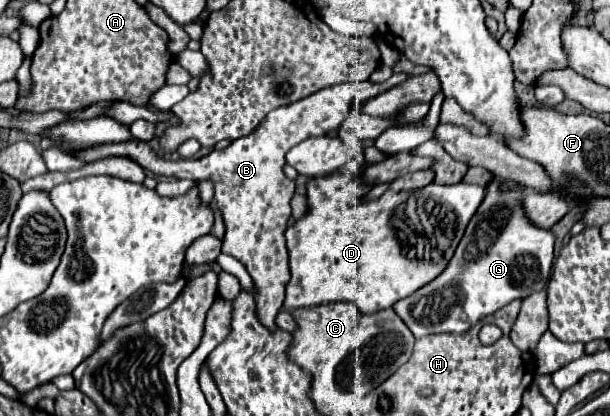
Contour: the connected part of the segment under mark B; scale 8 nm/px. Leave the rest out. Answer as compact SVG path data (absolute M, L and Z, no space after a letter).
M336 84L326 90L320 90L308 98L292 102L290 106L282 106L272 110L266 120L252 132L250 136L234 140L224 150L212 150L208 156L200 160L166 160L156 156L156 152L138 140L106 144L106 146L90 146L90 150L80 150L72 154L84 164L108 158L108 156L124 156L132 158L144 170L166 176L166 178L188 178L192 182L212 180L214 182L214 198L224 216L226 236L222 244L222 252L234 256L244 264L248 274L254 280L256 288L256 306L260 322L270 330L276 328L276 314L284 302L284 290L290 280L288 270L288 250L284 242L284 230L290 218L290 200L294 196L294 180L284 174L284 156L286 152L302 142L308 136L322 136L330 130L336 130L342 120L352 110L352 84Z

